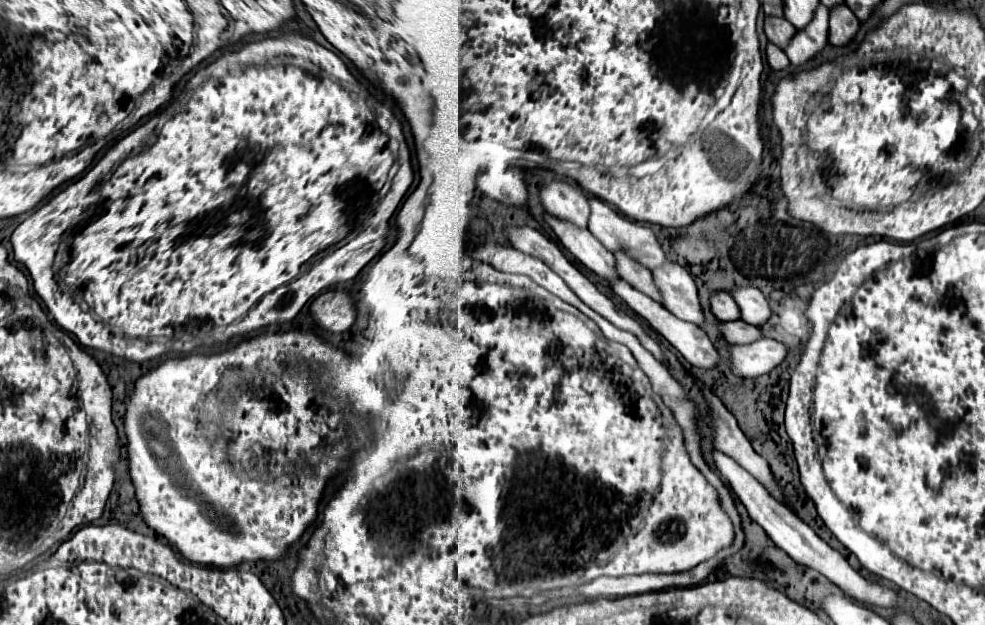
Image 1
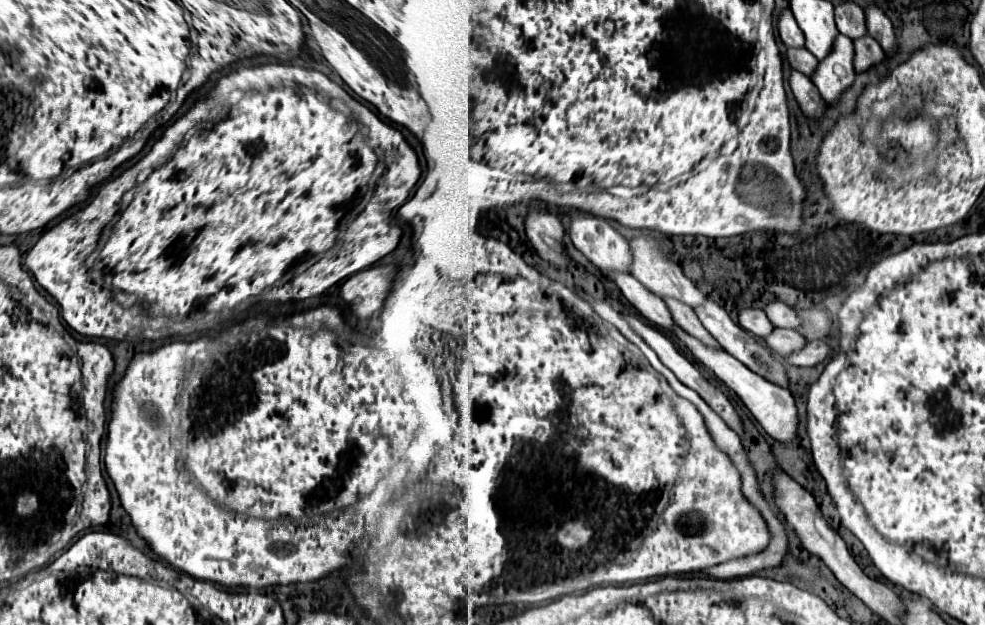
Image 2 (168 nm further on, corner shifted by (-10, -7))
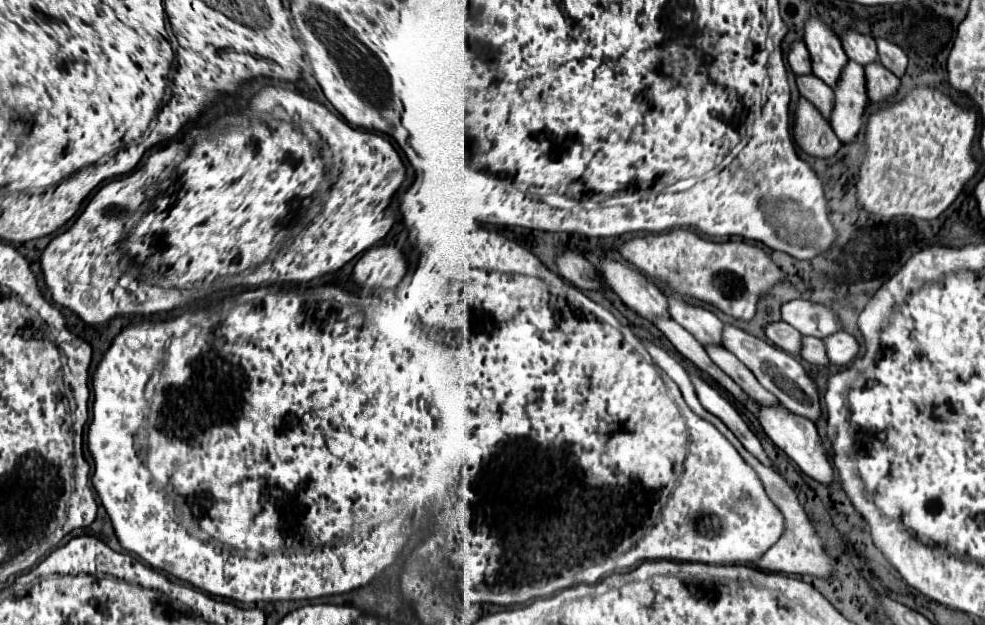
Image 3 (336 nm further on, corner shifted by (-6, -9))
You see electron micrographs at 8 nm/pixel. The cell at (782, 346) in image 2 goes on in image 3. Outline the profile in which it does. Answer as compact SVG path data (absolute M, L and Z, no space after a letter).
M801 337L801 351L799 357L805 359L807 363L815 363L815 365L829 365L825 351L823 351L823 343L817 337Z

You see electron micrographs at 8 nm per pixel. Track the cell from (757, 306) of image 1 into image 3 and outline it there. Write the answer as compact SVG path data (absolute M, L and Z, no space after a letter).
M803 299L781 305L781 319L795 327L801 335L813 335L819 339L821 335L829 335L841 329L837 315L829 307Z

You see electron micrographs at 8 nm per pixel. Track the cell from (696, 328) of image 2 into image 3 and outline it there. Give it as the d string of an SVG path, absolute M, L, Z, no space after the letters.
M703 345L703 347L709 353L711 361L721 371L725 371L743 391L747 391L749 395L755 395L755 399L767 399L767 403L779 403L769 391L765 391L759 385L759 381L755 379L755 375L735 355L731 355L725 347L721 347L721 345Z

